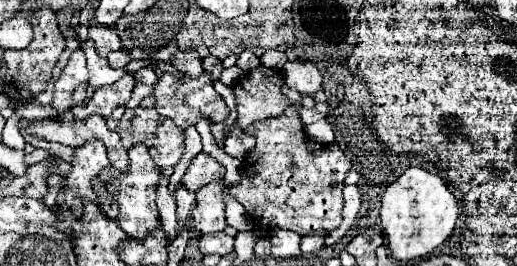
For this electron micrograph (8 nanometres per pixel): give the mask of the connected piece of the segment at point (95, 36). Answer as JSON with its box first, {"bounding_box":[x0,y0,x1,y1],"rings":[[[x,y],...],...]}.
{"bounding_box":[89,25,121,57],"rings":[[[91,25],[89,27],[89,37],[95,41],[97,53],[101,57],[107,57],[109,51],[121,49],[121,39],[113,27],[101,27],[101,25]]]}

